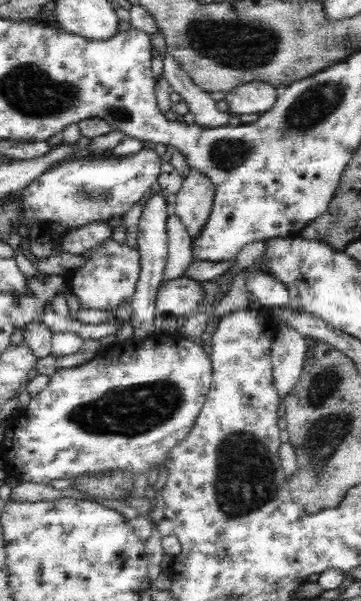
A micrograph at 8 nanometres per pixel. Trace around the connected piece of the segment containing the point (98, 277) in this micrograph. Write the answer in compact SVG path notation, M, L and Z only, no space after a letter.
M113 238L103 240L97 247L86 251L89 261L70 273L70 291L81 302L82 309L113 311L119 303L132 301L139 273L137 251L127 244L115 243Z

